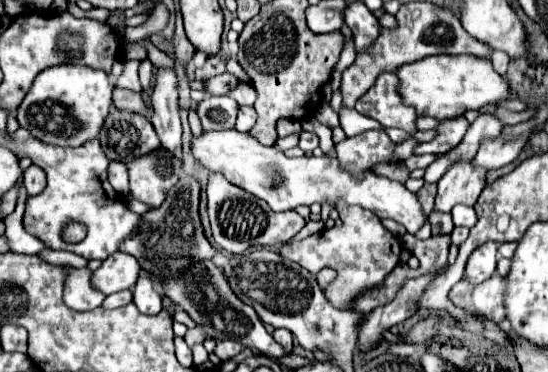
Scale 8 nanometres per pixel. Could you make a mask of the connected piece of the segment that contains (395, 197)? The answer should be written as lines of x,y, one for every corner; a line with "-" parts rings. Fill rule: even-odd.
236,129
228,131
202,131
200,135
192,135
190,141
192,155
198,163
202,163
208,171
222,173
230,183
240,189
252,193
258,199
264,199
272,211
288,211
298,205
312,205
330,201
334,207
338,199
348,205
360,205
380,219
388,217
406,227
408,233
416,233
424,223
426,215
422,205
414,193
410,193
402,183
380,177
376,173
366,173
362,181
354,179
348,171
344,171
338,159
328,159
326,155
314,157
304,155
290,159
278,147
264,147
258,139
252,139
250,133
240,133

